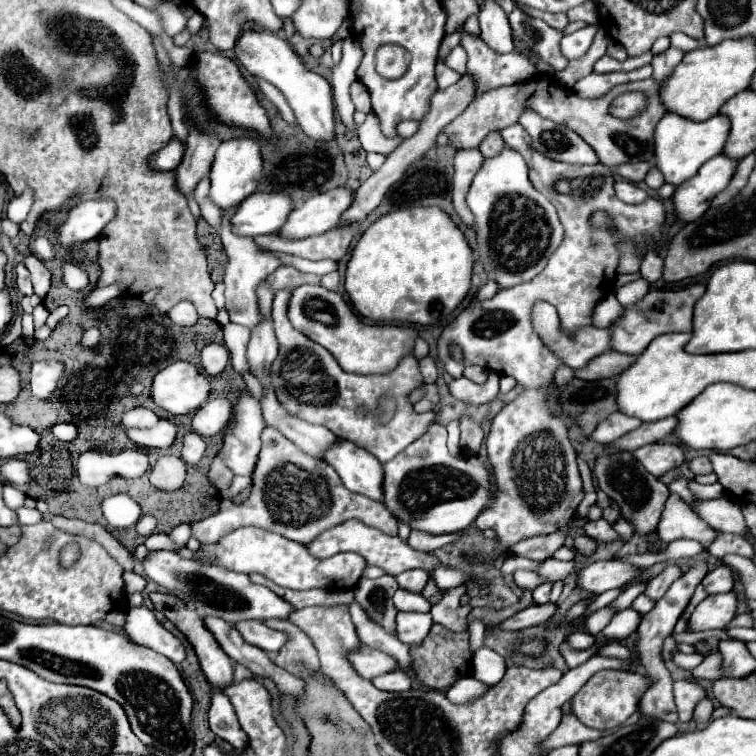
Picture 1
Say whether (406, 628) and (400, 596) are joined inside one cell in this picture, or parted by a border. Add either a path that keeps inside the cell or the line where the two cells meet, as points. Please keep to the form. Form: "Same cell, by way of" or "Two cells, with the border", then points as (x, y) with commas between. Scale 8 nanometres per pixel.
Two cells, with the border (398, 611), (430, 613)

